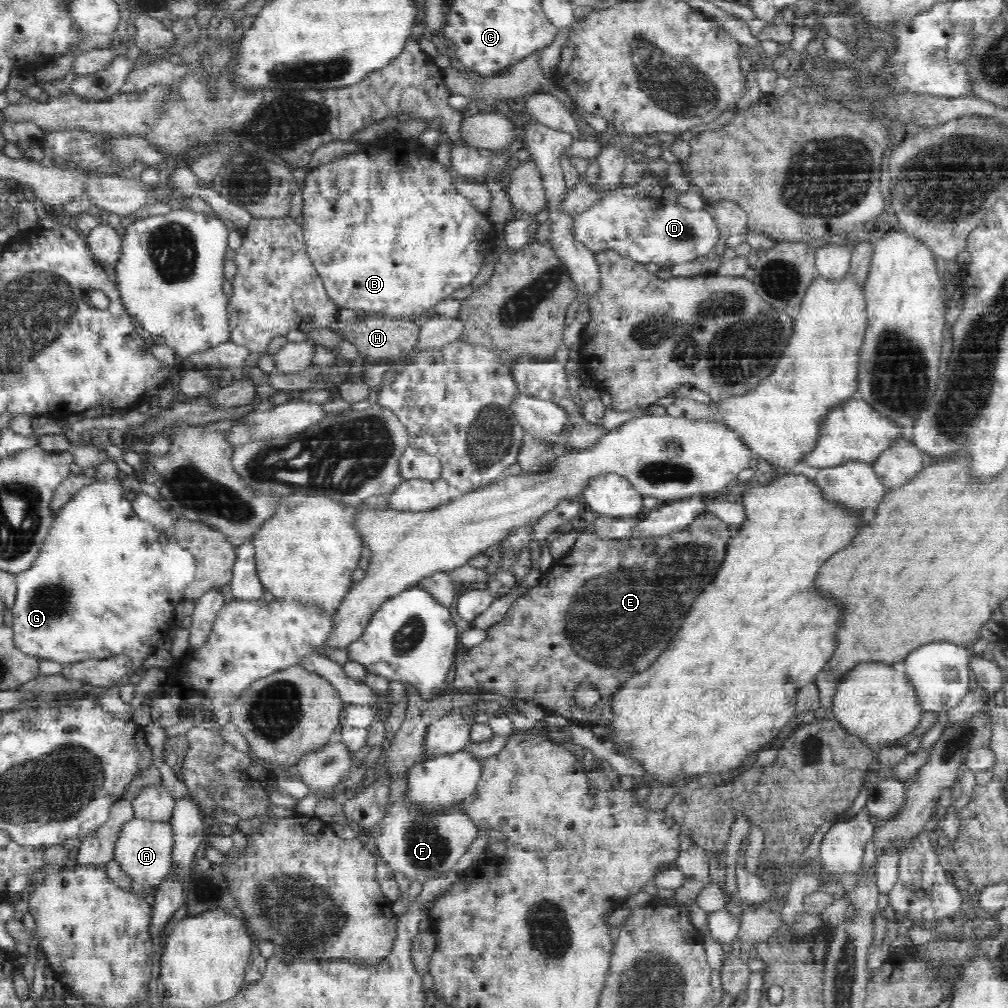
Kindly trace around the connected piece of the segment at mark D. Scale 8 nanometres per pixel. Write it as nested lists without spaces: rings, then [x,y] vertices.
[[[648,169],[636,186],[626,186],[603,194],[588,210],[575,216],[572,231],[576,240],[593,253],[612,250],[621,257],[648,264],[680,264],[705,257],[721,234],[709,208],[692,212],[678,205],[678,190]]]

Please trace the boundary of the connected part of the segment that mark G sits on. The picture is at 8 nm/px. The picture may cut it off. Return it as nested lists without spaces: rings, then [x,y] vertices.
[[[100,476],[98,480],[94,480],[92,484],[82,488],[55,515],[55,522],[52,524],[48,537],[42,544],[38,559],[32,564],[32,567],[24,572],[14,574],[16,575],[17,594],[11,608],[13,614],[11,627],[13,628],[13,641],[20,652],[28,654],[30,657],[54,661],[63,665],[73,664],[76,661],[126,655],[132,660],[135,668],[140,668],[148,656],[153,654],[156,644],[166,637],[168,630],[174,625],[174,608],[186,598],[185,591],[197,576],[197,561],[173,537],[169,538],[152,524],[142,520],[134,512],[131,501],[124,493],[125,487],[120,485],[120,478],[107,480]]]

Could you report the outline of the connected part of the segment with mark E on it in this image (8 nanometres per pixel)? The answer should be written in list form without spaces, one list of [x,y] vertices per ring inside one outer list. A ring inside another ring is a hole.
[[[708,512],[698,515],[686,530],[654,538],[656,551],[651,555],[643,550],[643,545],[649,541],[646,537],[634,536],[622,542],[594,535],[592,526],[582,529],[568,556],[554,562],[550,571],[539,578],[538,586],[513,602],[503,619],[487,628],[486,638],[480,644],[458,649],[460,654],[456,654],[452,686],[476,694],[496,693],[526,700],[544,706],[545,713],[562,715],[578,722],[588,722],[590,718],[591,722],[596,722],[596,718],[604,718],[606,722],[606,716],[610,714],[608,701],[611,694],[617,691],[628,674],[650,666],[656,660],[656,654],[668,646],[672,634],[676,634],[680,622],[684,622],[688,606],[692,606],[694,598],[716,578],[731,538],[728,525]],[[583,681],[594,684],[601,695],[591,709],[576,709],[574,687]]]

